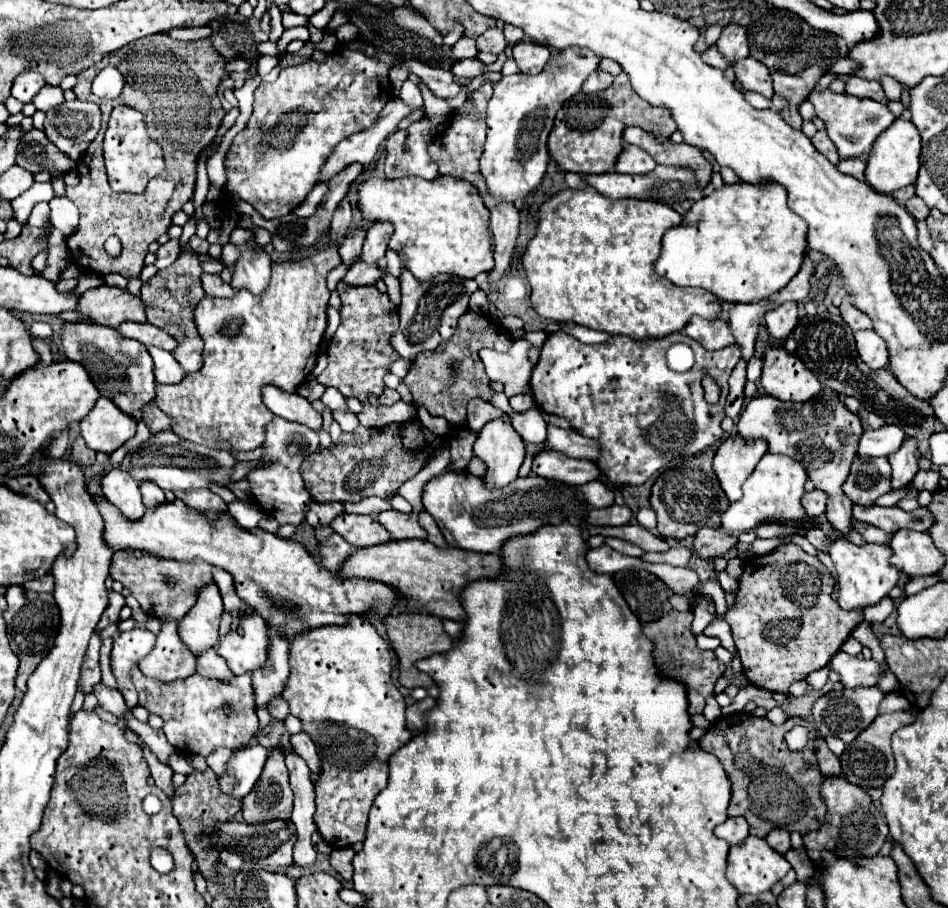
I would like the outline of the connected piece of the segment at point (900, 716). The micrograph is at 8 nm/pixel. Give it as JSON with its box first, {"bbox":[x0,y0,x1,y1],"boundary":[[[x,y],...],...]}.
{"bbox":[841,711,915,789],"boundary":[[[895,711],[895,713],[885,713],[879,715],[865,731],[861,731],[857,735],[857,739],[853,743],[849,743],[841,755],[841,767],[843,767],[843,775],[849,783],[859,785],[863,789],[869,787],[883,787],[883,783],[893,775],[895,771],[895,759],[893,759],[893,751],[891,751],[891,735],[913,723],[915,715],[909,711]]]}

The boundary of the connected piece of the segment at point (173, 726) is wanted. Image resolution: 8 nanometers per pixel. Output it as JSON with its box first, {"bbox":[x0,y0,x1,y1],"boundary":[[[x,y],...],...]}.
{"bbox":[133,667,259,757],"boundary":[[[135,667],[133,683],[139,691],[139,705],[165,721],[163,731],[167,741],[177,749],[179,745],[185,745],[187,755],[209,757],[217,749],[217,745],[225,745],[233,751],[243,749],[251,743],[259,729],[249,673],[233,677],[229,683],[207,679],[201,675],[193,675],[173,683],[159,683],[145,677]]]}

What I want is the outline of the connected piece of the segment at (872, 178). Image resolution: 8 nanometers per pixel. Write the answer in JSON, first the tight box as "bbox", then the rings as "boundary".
{"bbox":[865,119,921,195],"boundary":[[[895,119],[889,129],[885,129],[873,143],[873,149],[867,159],[865,169],[865,181],[883,195],[891,195],[895,189],[903,189],[911,183],[915,183],[915,177],[919,173],[919,155],[921,155],[921,137],[915,129],[915,125],[907,119]]]}

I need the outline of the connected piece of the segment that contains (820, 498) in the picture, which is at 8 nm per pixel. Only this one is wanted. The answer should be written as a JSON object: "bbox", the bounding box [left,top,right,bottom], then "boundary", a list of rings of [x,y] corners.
{"bbox":[803,489,827,517],"boundary":[[[813,489],[809,493],[803,495],[803,507],[807,509],[809,517],[819,517],[825,513],[825,505],[827,505],[827,493],[823,493],[821,489]]]}

